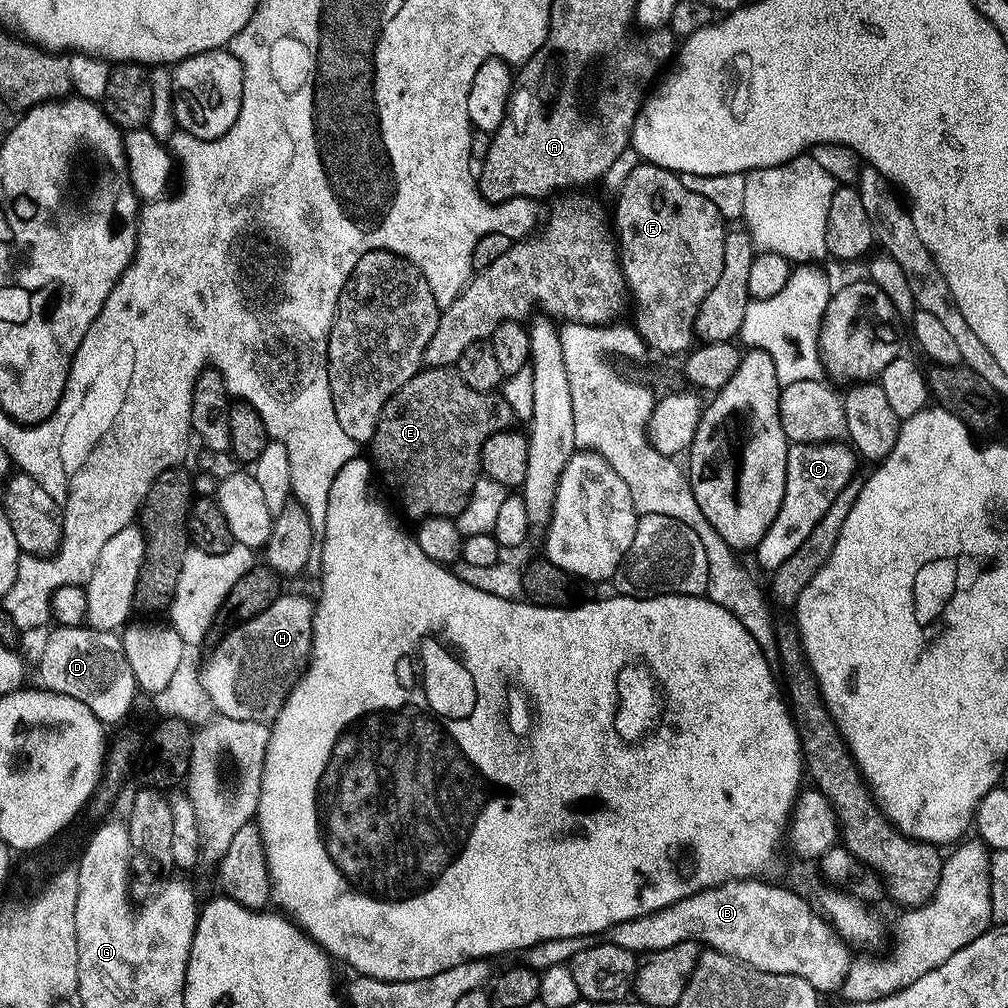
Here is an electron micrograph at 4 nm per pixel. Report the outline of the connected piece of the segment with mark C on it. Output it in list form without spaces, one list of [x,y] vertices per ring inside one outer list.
[[[829,442],[827,444],[792,444],[786,458],[786,490],[778,518],[766,530],[762,542],[756,545],[754,555],[765,570],[782,566],[802,542],[810,535],[810,530],[818,526],[818,518],[830,510],[830,502],[857,475],[858,456],[847,443]]]

